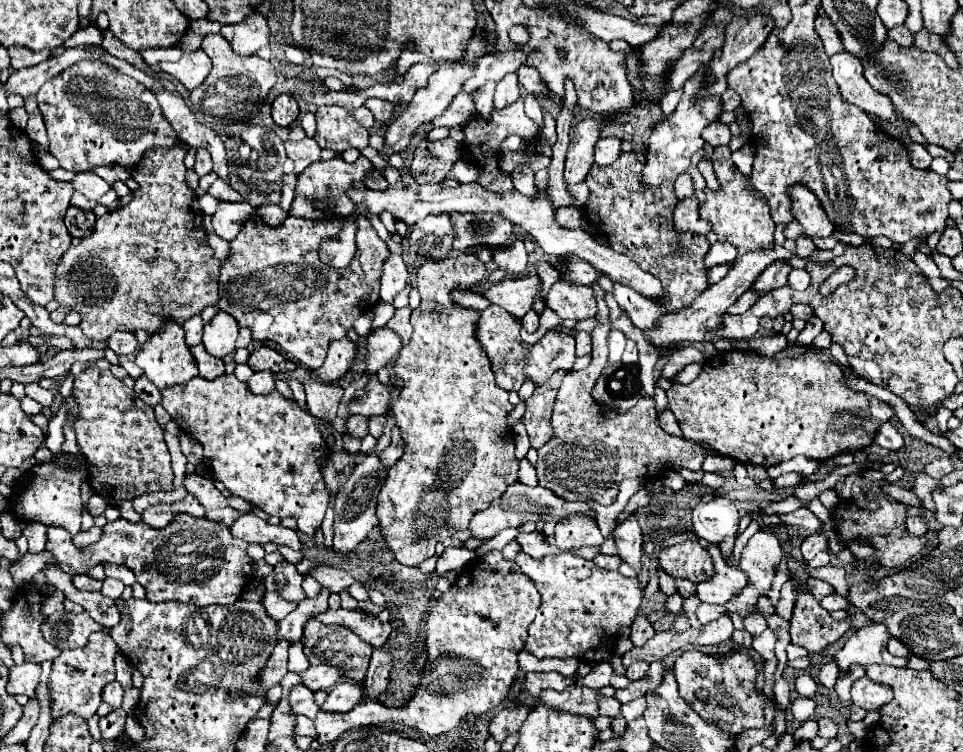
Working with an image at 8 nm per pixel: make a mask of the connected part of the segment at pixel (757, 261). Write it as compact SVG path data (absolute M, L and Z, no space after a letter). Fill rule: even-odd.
M766 248L766 252L748 252L746 256L740 256L738 258L738 264L734 264L734 268L730 268L730 272L714 286L708 286L694 302L692 306L686 306L678 312L668 312L668 314L662 314L658 318L658 322L654 324L654 328L650 330L644 330L644 338L654 346L658 348L660 352L662 350L668 350L670 346L682 342L682 340L692 340L692 342L704 342L704 334L718 328L720 322L722 322L722 314L754 284L754 280L758 278L758 274L774 260L778 259L790 259L797 257L796 253L792 253L786 248Z

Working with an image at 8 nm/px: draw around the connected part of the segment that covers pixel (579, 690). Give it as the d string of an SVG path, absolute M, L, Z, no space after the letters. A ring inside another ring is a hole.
M572 684L561 692L555 690L545 690L540 695L540 700L544 704L564 710L570 714L580 714L580 716L598 716L598 704L596 704L596 690L590 690L586 686ZM558 694L560 700L558 700Z

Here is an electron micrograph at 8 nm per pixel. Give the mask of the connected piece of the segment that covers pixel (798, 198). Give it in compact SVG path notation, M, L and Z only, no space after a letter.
M798 186L790 190L790 196L794 200L794 216L808 236L828 238L836 230L834 224L828 220L824 208L818 204L818 198L810 194L810 190Z

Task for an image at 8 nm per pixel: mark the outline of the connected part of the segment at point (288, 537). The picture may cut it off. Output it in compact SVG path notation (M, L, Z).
M248 512L246 516L238 518L232 526L230 526L232 536L242 538L250 544L264 544L264 542L274 542L274 544L286 544L294 550L300 550L300 540L296 536L294 530L284 528L282 524L272 526L266 520L258 518L256 514Z

